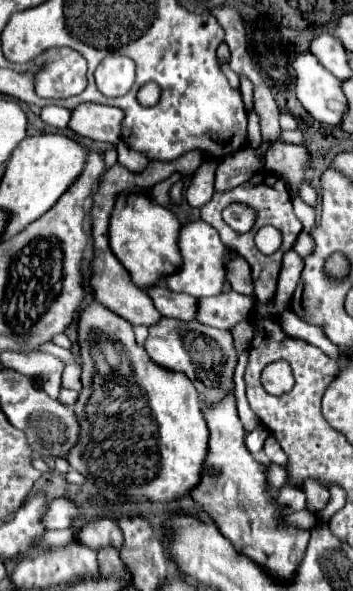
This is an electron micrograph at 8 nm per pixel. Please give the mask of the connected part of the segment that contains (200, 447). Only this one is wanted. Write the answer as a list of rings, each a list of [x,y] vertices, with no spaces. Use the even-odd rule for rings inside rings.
[[[90,302],[80,314],[80,320],[78,320],[78,346],[80,346],[80,356],[82,356],[82,392],[80,392],[80,396],[76,400],[74,414],[78,418],[80,436],[78,436],[78,442],[74,444],[74,448],[70,448],[70,454],[66,456],[70,468],[80,472],[96,488],[106,490],[106,492],[114,492],[114,494],[122,494],[122,496],[128,496],[128,498],[144,496],[144,498],[148,498],[152,502],[172,502],[174,498],[178,498],[182,494],[188,494],[200,480],[200,468],[202,468],[202,462],[206,458],[206,448],[208,448],[208,428],[206,428],[206,422],[204,422],[204,416],[202,416],[198,392],[194,390],[194,384],[190,382],[190,378],[150,362],[146,350],[140,348],[136,344],[136,340],[134,340],[132,324],[128,320],[122,320],[122,316],[110,312],[108,308],[104,308],[98,302]]]

